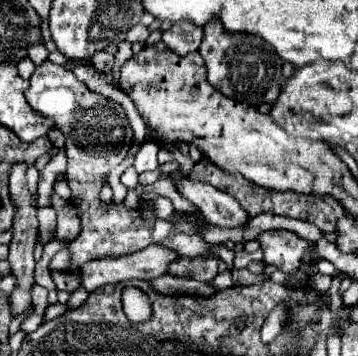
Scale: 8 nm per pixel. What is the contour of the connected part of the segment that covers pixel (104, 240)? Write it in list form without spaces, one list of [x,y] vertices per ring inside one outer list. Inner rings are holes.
[[[46,61],[36,67],[30,79],[30,87],[26,91],[26,101],[34,111],[54,119],[54,123],[66,137],[66,181],[72,191],[72,203],[78,209],[82,223],[78,237],[68,243],[68,271],[78,271],[84,263],[100,257],[130,255],[148,247],[152,243],[154,221],[144,221],[138,209],[128,209],[124,203],[100,201],[100,189],[108,181],[110,169],[124,161],[134,137],[134,131],[122,105],[98,93],[90,93],[88,87],[76,79],[70,67],[56,65],[52,61]]]

